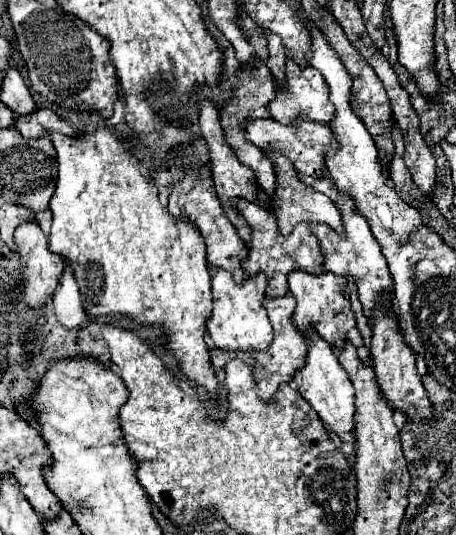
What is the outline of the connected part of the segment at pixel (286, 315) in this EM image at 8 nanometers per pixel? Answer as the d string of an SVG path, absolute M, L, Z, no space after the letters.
M284 294L280 298L264 298L264 308L268 310L268 318L272 322L274 328L274 340L268 346L268 350L256 350L254 352L254 380L258 384L258 396L262 400L270 400L276 392L276 388L284 382L288 382L294 372L304 366L304 356L306 356L306 340L304 336L298 332L298 328L294 326L292 314L294 314L294 306L296 300L292 298L292 294Z

